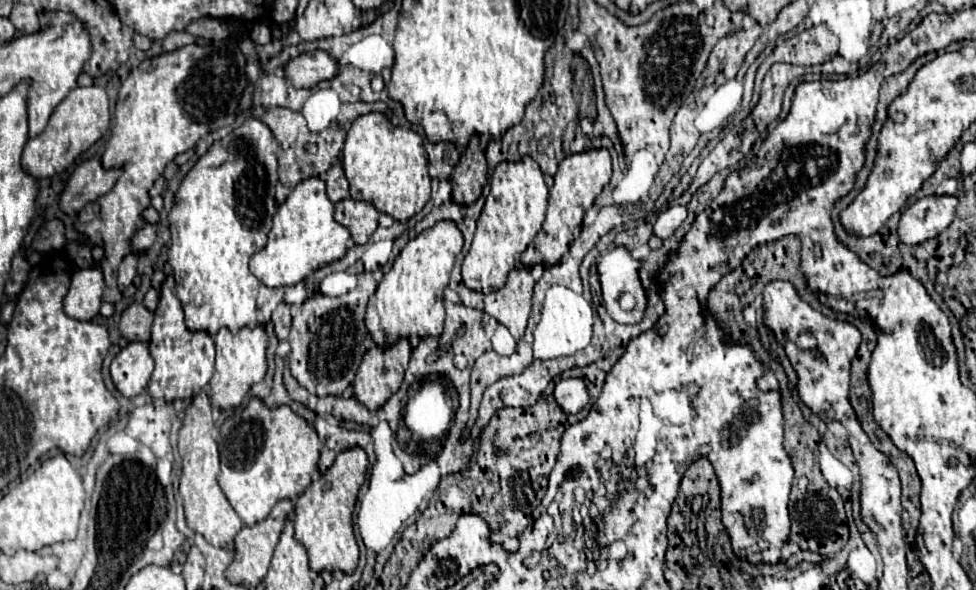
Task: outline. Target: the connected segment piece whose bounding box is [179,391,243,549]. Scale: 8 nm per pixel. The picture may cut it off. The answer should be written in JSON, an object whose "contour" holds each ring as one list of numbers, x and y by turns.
{"contour":[[199,391,193,397,191,405,185,409,183,425,179,429,179,453,183,459,183,475,179,481,179,493,183,497,183,507,185,507,189,529,193,529,195,533,201,533,215,547,233,549,233,539,237,537,237,531,241,531,243,525,217,483,219,451,213,439,211,405,209,405,209,397,205,391]]}

